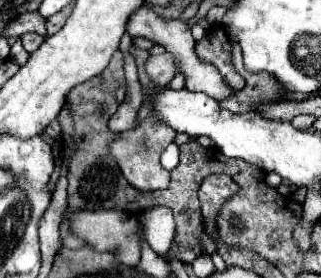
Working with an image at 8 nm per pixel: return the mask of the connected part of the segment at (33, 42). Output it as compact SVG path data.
M27 33L27 35L21 37L21 43L23 43L23 47L25 47L29 53L33 53L33 51L43 43L43 39L45 39L45 37L41 37L41 35L37 35L37 33Z

